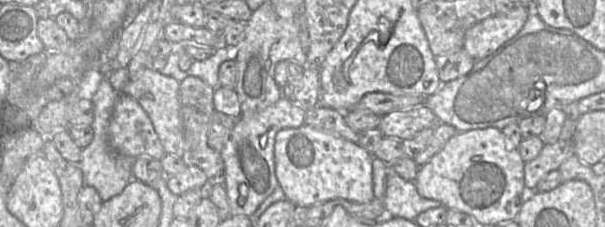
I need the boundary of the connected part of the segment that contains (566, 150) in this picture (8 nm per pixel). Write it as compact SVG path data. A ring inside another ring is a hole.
M567 115L559 138L552 144L545 144L539 155L524 165L524 183L528 192L534 191L538 183L551 171L558 170L573 154L574 129L578 115Z

